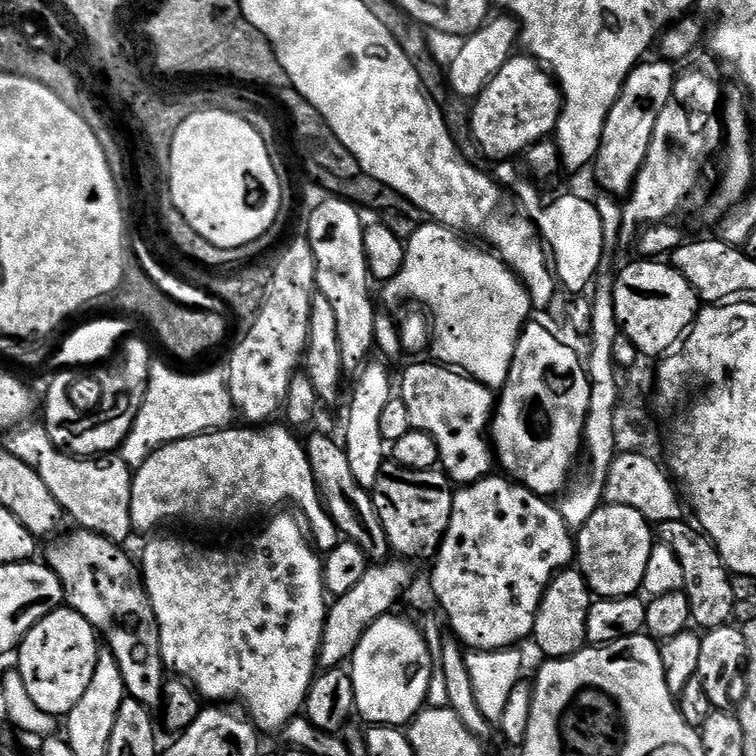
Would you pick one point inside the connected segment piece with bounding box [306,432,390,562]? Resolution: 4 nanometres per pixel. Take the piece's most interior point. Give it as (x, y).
(350, 506)

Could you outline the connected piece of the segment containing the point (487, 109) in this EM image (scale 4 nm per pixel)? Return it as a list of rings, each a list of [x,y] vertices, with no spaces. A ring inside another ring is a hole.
[[[528,54],[520,55],[511,56],[506,66],[502,66],[483,92],[475,97],[470,131],[485,157],[506,158],[502,156],[527,153],[532,145],[549,139],[560,123],[560,85],[539,60]]]

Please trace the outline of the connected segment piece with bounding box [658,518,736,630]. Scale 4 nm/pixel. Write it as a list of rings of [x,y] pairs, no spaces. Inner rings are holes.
[[[681,518],[659,525],[659,539],[672,548],[682,562],[684,579],[682,590],[688,595],[688,601],[692,607],[692,624],[700,630],[725,627],[736,614],[733,573],[729,572],[724,565],[724,559],[718,554],[716,543],[695,523],[687,524],[686,520]]]

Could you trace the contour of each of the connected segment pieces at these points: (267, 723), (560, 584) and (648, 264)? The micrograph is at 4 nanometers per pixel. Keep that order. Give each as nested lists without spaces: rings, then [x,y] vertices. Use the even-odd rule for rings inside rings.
[[[276,516],[265,526],[264,532],[258,533],[249,542],[248,548],[203,548],[200,544],[191,544],[190,541],[179,540],[176,536],[158,535],[153,535],[153,540],[145,546],[144,557],[138,560],[138,567],[142,573],[144,588],[148,591],[148,597],[154,606],[154,614],[158,618],[165,669],[179,679],[188,681],[205,701],[244,704],[243,711],[261,733],[267,734],[267,732],[276,732],[279,728],[280,731],[285,729],[289,721],[301,715],[312,681],[318,675],[320,644],[324,640],[324,623],[330,607],[324,591],[322,556],[314,547],[305,525],[292,516]]]
[[[569,566],[564,571],[557,572],[556,577],[548,583],[548,589],[544,591],[544,597],[538,606],[538,618],[531,634],[531,639],[536,640],[547,659],[561,660],[586,647],[586,614],[590,614],[593,599],[594,593],[588,587],[586,578],[575,567]]]
[[[636,258],[633,264],[626,265],[620,276],[618,272],[615,277],[612,293],[621,333],[634,342],[644,358],[671,353],[695,324],[696,314],[702,307],[700,297],[677,268],[652,258]]]

